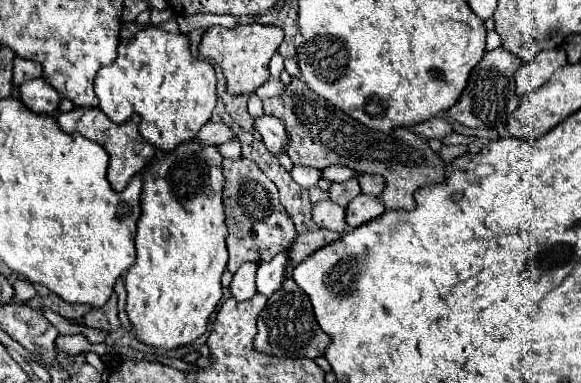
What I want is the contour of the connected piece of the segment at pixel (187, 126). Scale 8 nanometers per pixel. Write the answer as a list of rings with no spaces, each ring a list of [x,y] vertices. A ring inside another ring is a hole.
[[[151,26],[135,38],[121,42],[117,60],[99,68],[95,94],[99,108],[111,122],[123,124],[133,114],[139,114],[143,138],[157,150],[171,152],[175,146],[191,140],[209,122],[217,104],[215,68],[207,60],[191,56],[185,34],[171,34]]]

